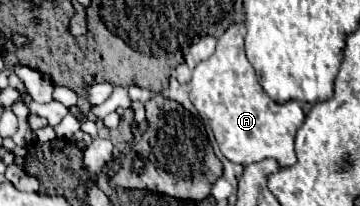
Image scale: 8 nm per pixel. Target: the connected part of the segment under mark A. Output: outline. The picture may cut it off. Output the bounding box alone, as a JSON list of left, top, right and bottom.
[189,23,305,167]

